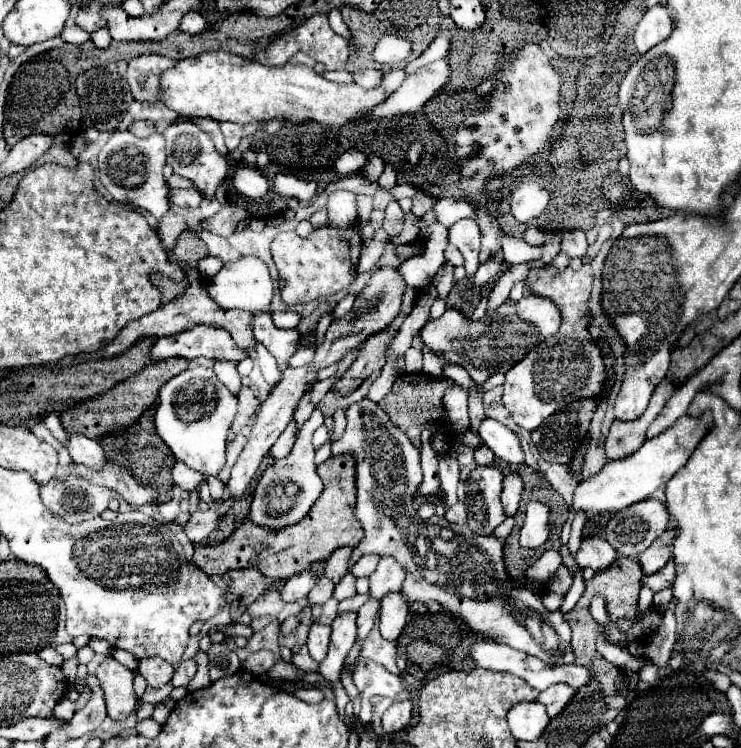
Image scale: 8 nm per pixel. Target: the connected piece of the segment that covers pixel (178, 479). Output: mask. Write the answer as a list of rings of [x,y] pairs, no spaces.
[[[176,462],[176,464],[174,464],[174,468],[172,468],[172,478],[174,478],[174,482],[176,482],[180,488],[184,488],[184,490],[188,490],[188,492],[196,490],[196,488],[200,486],[200,482],[204,480],[202,474],[198,474],[196,470],[188,468],[184,462]]]

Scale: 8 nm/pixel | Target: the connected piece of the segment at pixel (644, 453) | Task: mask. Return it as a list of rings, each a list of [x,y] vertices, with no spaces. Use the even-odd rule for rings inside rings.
[[[704,414],[698,420],[692,420],[688,416],[682,416],[674,426],[664,430],[662,434],[646,440],[640,450],[632,452],[626,458],[620,460],[608,460],[604,468],[582,480],[578,488],[574,490],[572,496],[572,512],[584,512],[586,518],[592,518],[596,514],[606,514],[606,512],[620,512],[640,500],[648,500],[654,496],[656,490],[660,490],[690,458],[698,442],[704,438],[708,428],[712,426],[710,414]]]

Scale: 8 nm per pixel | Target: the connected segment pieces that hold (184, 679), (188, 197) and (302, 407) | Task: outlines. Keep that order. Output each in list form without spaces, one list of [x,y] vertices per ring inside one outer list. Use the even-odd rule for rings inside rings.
[[[194,658],[184,660],[184,662],[180,662],[180,666],[176,668],[170,684],[172,684],[172,686],[188,686],[188,682],[194,678],[194,674],[196,674],[196,660],[194,660]]]
[[[170,190],[170,202],[180,208],[198,208],[202,194],[198,190]]]
[[[312,386],[304,393],[302,396],[297,410],[294,412],[294,420],[298,422],[298,428],[310,418],[312,411],[313,411],[313,405],[311,403],[311,389]]]

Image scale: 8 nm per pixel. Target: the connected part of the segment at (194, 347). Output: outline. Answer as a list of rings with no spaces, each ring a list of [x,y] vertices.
[[[194,326],[178,334],[158,338],[150,348],[150,356],[154,360],[164,360],[172,356],[192,360],[198,356],[206,356],[240,362],[246,356],[246,352],[234,344],[226,330],[212,326]]]

